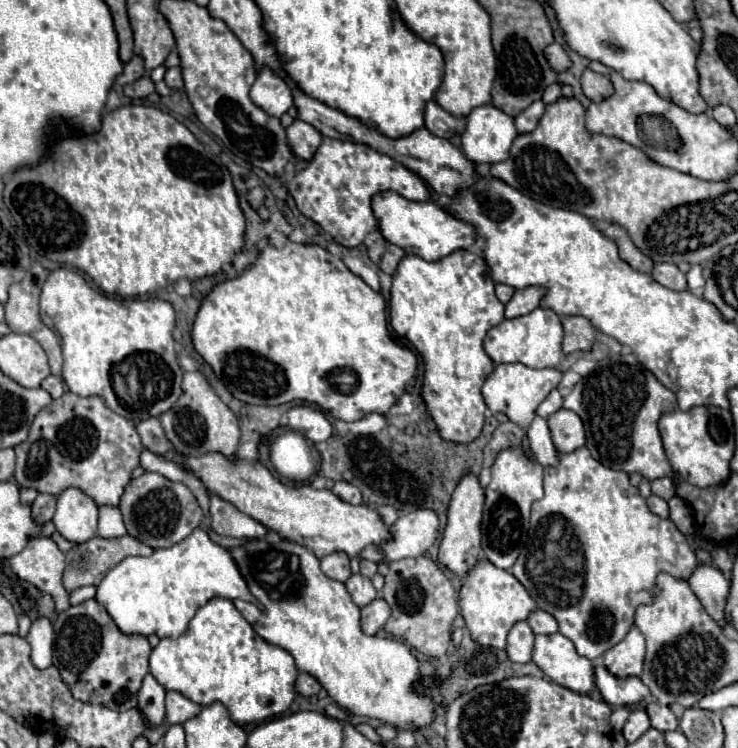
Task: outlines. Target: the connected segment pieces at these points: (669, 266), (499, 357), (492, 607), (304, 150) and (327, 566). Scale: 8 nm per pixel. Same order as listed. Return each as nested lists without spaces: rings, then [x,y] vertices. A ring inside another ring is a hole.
[[[657,263],[653,267],[651,275],[657,283],[661,283],[667,289],[673,289],[673,291],[685,291],[687,289],[685,273],[681,273],[677,269],[677,265],[673,265],[673,263]]]
[[[537,307],[525,317],[505,319],[497,327],[493,327],[485,337],[485,351],[495,363],[523,363],[535,369],[557,367],[563,357],[561,341],[563,341],[563,327],[559,315],[553,313],[551,309]]]
[[[489,561],[477,563],[471,569],[471,573],[463,579],[459,601],[461,601],[461,615],[467,623],[473,641],[495,649],[505,649],[507,633],[511,631],[511,627],[519,621],[525,621],[537,609],[527,589],[509,571],[499,569]]]
[[[299,119],[287,127],[287,139],[293,155],[301,161],[309,161],[321,145],[321,133],[313,125]]]
[[[333,553],[321,559],[321,571],[335,581],[345,583],[345,579],[349,579],[351,575],[351,567],[349,567],[349,557],[345,553]]]

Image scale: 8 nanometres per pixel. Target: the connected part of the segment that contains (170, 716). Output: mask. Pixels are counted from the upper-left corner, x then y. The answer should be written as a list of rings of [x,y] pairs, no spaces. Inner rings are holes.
[[[167,691],[165,707],[167,707],[167,721],[171,725],[181,725],[201,711],[201,705],[193,703],[191,699],[187,699],[177,691]]]

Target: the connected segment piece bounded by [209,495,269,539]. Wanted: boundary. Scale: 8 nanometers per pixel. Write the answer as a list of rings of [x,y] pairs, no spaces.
[[[209,495],[209,517],[211,529],[219,535],[237,537],[237,539],[261,539],[267,535],[267,527],[255,521],[253,517],[241,513],[233,503]]]

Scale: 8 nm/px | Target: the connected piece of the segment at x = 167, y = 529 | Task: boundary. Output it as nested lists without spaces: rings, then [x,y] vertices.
[[[145,473],[129,483],[121,497],[121,513],[129,535],[145,541],[153,549],[177,545],[203,521],[203,511],[191,491],[185,485],[171,483],[157,473]]]

